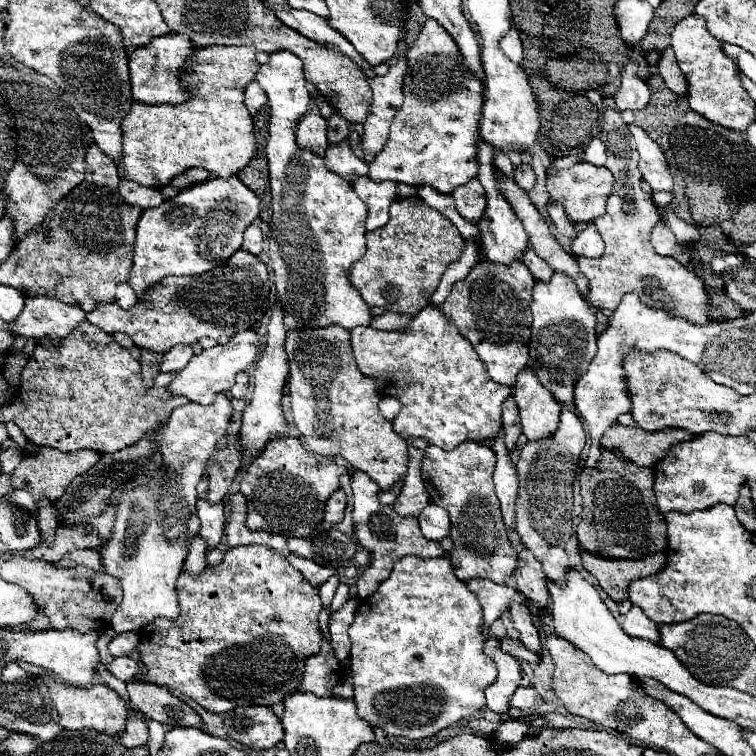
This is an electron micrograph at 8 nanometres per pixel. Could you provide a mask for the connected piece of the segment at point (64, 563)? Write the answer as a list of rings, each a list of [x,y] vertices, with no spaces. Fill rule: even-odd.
[[[78,550],[78,552],[70,552],[66,554],[60,562],[56,562],[62,568],[70,568],[70,566],[86,566],[92,570],[104,570],[102,566],[102,556],[98,550]]]

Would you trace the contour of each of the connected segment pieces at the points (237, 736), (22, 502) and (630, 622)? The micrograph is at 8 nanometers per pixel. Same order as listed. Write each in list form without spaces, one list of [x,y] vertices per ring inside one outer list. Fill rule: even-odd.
[[[238,706],[226,712],[224,728],[232,740],[252,750],[274,748],[282,740],[280,718],[266,706]]]
[[[18,490],[18,492],[12,492],[10,496],[10,502],[14,502],[14,506],[18,508],[24,508],[24,510],[34,510],[36,508],[36,502],[32,500],[32,496],[24,490]]]
[[[632,606],[630,612],[624,616],[622,628],[628,636],[644,638],[644,640],[650,640],[656,644],[660,642],[660,626],[654,620],[650,620],[638,606]]]

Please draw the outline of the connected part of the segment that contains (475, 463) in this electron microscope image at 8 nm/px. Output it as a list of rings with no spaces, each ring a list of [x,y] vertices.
[[[462,442],[454,450],[442,450],[438,446],[428,446],[422,460],[422,480],[434,504],[450,512],[450,538],[454,540],[454,550],[450,552],[450,562],[454,574],[460,580],[488,578],[496,584],[504,584],[516,570],[518,554],[510,546],[506,524],[502,520],[500,502],[494,492],[492,472],[496,466],[494,450],[478,442]]]

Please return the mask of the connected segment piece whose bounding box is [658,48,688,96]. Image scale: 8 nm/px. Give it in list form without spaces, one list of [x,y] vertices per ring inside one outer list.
[[[666,48],[662,52],[662,58],[658,62],[658,74],[664,78],[666,86],[674,92],[674,94],[680,94],[680,96],[686,96],[688,94],[688,80],[686,76],[682,74],[680,66],[676,64],[676,58],[674,58],[674,50],[672,48]]]

